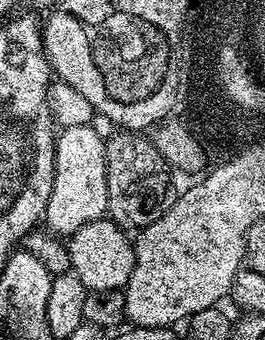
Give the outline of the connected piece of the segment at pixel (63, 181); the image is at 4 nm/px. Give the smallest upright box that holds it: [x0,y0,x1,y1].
[43,124,108,237]

